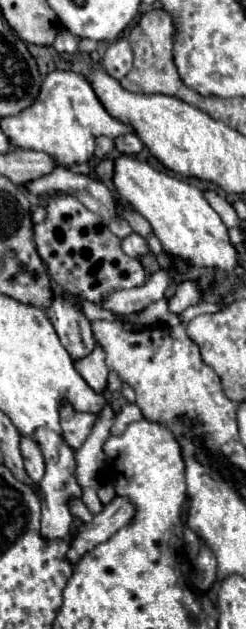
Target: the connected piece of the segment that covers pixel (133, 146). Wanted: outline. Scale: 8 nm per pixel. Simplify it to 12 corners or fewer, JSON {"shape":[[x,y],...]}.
{"shape":[[137,134],[117,138],[121,154],[135,156],[145,148]]}

